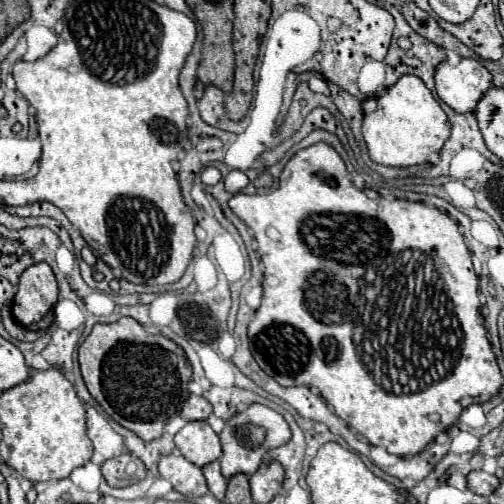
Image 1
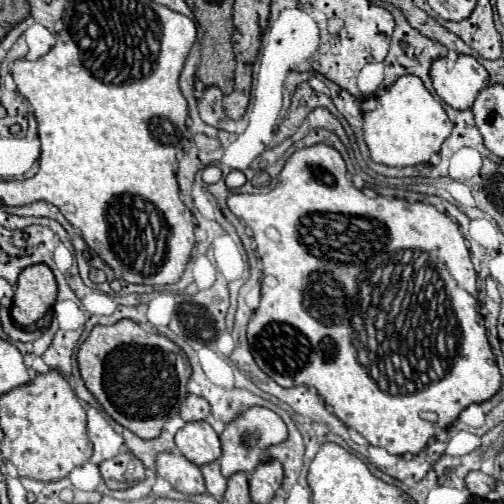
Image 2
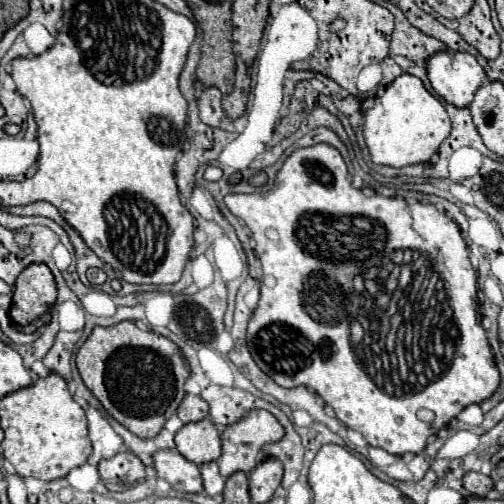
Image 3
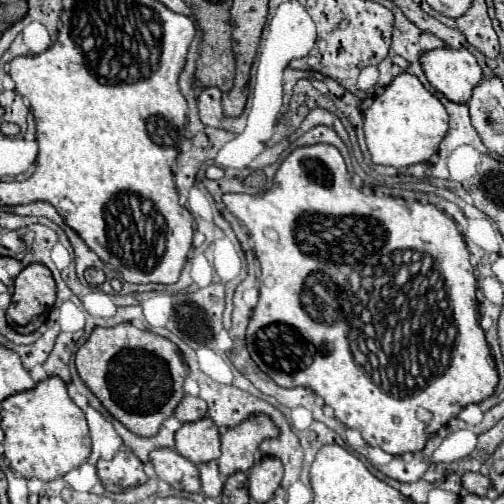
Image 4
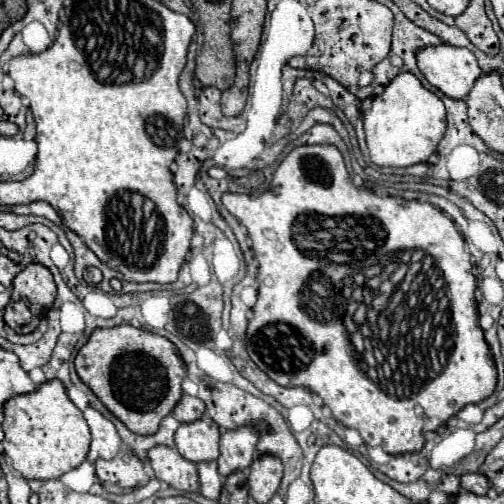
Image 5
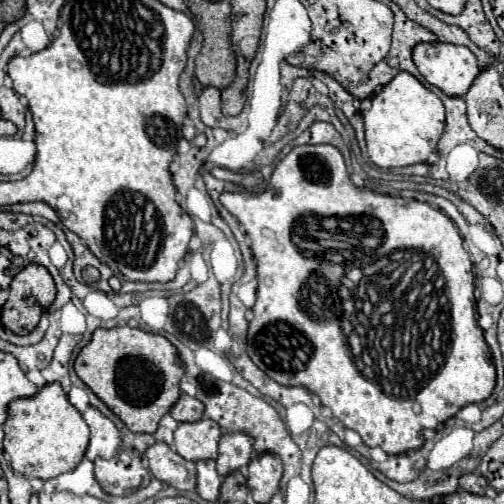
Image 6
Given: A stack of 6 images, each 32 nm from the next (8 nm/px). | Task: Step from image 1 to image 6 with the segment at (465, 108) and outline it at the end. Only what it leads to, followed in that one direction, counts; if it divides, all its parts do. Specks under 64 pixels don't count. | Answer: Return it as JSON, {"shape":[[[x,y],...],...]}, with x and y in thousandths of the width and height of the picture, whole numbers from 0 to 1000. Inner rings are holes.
{"shape":[[[889,83],[869,87],[829,87],[821,91],[817,115],[833,139],[833,147],[865,175],[873,175],[889,190],[921,190],[937,171],[937,159],[952,147],[944,111],[925,91],[905,91]]]}

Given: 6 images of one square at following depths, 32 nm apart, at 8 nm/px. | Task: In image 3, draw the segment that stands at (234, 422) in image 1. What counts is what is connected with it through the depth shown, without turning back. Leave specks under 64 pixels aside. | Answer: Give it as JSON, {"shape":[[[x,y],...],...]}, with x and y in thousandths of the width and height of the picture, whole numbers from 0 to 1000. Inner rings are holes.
{"shape":[[[496,813],[488,817],[468,841],[452,841],[448,853],[437,861],[440,873],[440,905],[433,909],[437,940],[444,948],[460,944],[464,937],[496,937],[512,921],[512,905],[520,885],[536,877],[556,877],[563,869],[563,845],[548,833],[544,821],[532,813]]]}

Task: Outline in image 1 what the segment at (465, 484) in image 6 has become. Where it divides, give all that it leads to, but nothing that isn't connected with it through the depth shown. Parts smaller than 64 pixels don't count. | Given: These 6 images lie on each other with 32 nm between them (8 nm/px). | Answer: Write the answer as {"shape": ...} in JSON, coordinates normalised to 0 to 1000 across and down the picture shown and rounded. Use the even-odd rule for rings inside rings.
{"shape":[[[940,933],[929,940],[929,968],[952,984],[976,980],[992,964],[992,952],[980,940],[964,940],[956,933]]]}

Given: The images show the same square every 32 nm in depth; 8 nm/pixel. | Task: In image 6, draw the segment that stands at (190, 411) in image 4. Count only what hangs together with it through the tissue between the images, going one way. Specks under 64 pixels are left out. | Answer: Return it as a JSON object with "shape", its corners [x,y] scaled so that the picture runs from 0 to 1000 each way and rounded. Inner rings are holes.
{"shape":[[[361,782],[357,794],[337,813],[337,825],[349,837],[389,837],[405,825],[405,802],[393,790],[381,790],[373,782]]]}

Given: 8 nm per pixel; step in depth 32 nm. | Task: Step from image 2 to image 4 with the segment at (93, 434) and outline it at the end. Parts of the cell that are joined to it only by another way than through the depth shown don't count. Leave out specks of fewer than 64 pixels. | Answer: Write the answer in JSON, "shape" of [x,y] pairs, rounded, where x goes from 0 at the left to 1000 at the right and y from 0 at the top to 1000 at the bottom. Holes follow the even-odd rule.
{"shape":[[[187,810],[171,813],[171,833],[183,869],[183,901],[175,909],[179,921],[190,921],[198,909],[218,913],[242,885],[242,869],[230,861],[226,845]]]}

